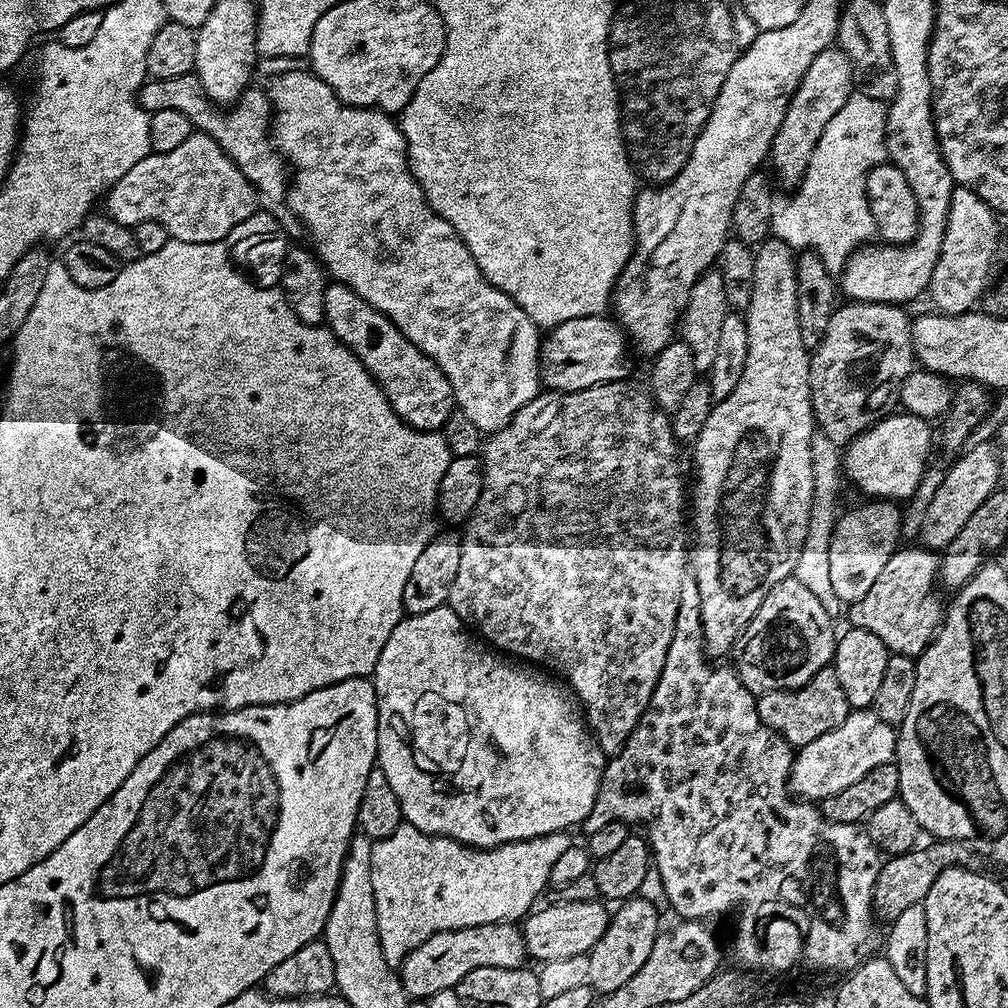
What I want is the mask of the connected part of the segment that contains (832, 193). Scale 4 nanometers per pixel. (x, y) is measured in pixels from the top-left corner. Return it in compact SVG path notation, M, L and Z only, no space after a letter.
M830 118L830 126L826 126L822 138L818 138L818 146L810 158L803 180L793 191L797 192L793 194L792 201L781 208L779 205L772 213L771 231L775 239L784 241L793 250L815 252L826 270L833 274L843 272L848 257L865 242L873 239L874 225L866 194L866 177L875 164L885 163L886 160L886 150L876 150L872 142L866 144L866 148L862 144L860 148L856 148L856 142L852 140L854 134L848 134L848 128L850 122L844 122L844 118Z

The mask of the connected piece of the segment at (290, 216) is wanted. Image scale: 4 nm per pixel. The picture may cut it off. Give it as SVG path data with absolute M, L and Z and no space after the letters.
M193 74L170 80L172 84L168 84L168 88L172 88L172 92L168 92L168 96L172 96L172 104L176 104L176 110L190 118L193 129L213 136L220 143L220 149L240 167L248 183L256 189L259 207L269 212L284 227L285 232L295 233L298 221L288 206L290 176L286 171L286 161L270 135L274 113L267 91L263 87L250 86L242 93L235 107L231 110L221 110L201 89L199 76Z

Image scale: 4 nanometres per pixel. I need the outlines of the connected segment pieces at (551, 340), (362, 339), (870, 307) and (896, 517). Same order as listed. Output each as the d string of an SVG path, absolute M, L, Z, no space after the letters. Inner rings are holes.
M607 315L570 318L554 326L543 337L546 352L540 352L540 379L553 393L577 392L595 384L611 384L625 379L628 360L624 357L626 336L619 324Z
M332 282L326 289L324 319L328 329L360 359L362 366L374 377L400 420L421 432L443 429L456 408L450 382L431 358L422 354L418 346L410 343L397 330L389 316L382 315L374 306L367 304L353 288Z
M846 302L840 308L837 307L833 311L828 329L824 332L824 337L820 345L814 349L810 356L810 363L808 366L808 384L809 394L812 399L812 412L815 416L815 427L819 431L824 432L826 438L833 446L847 446L868 428L871 428L877 420L881 419L889 411L888 408L894 404L894 397L897 395L900 383L908 377L909 372L914 368L914 353L912 350L912 332L910 329L910 316L904 313L905 309L899 304L861 304L859 302Z
M879 498L869 499L868 504L860 504L837 519L829 548L830 581L834 593L841 605L847 606L862 598L878 574L882 574L882 566L890 562L892 553L898 547L896 539L900 536L900 512L891 500Z

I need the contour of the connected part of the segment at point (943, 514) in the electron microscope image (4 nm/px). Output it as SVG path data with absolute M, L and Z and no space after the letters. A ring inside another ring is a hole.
M991 443L974 444L964 450L969 452L959 453L961 456L953 462L952 469L937 486L936 493L924 512L924 525L920 528L920 536L924 539L921 540L923 547L929 550L943 550L950 542L954 542L954 538L958 538L958 530L962 530L962 526L970 522L974 510L982 506L982 502L990 493L997 491L1000 464L996 461L996 449Z

